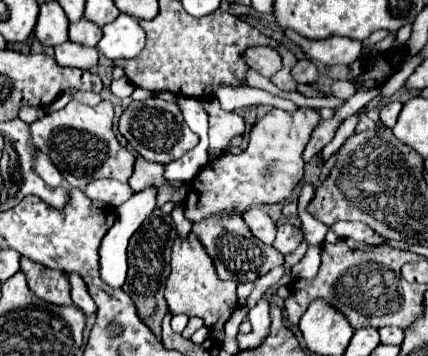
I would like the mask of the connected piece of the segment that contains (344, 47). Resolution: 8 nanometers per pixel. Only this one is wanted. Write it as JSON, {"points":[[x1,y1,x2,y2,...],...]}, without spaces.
{"points":[[285,30,285,36,291,42,295,42,311,60,323,66,353,64,363,50,361,42,353,38,343,38,343,36,333,36,325,40,305,40,303,36,297,36,297,32,289,32,289,30]]}

